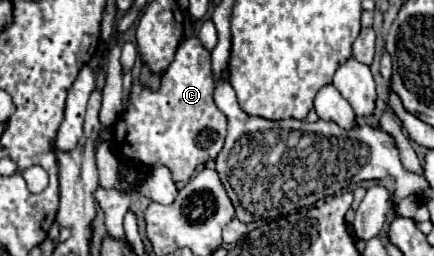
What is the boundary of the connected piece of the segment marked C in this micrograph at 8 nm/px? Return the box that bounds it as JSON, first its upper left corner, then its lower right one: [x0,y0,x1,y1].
[111,36,227,182]

